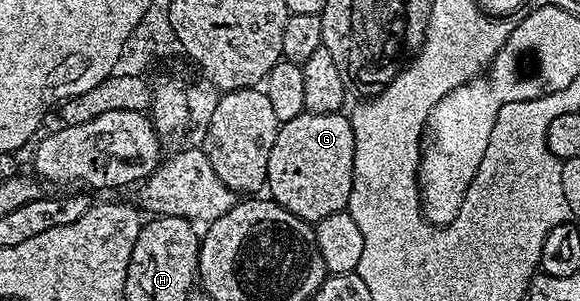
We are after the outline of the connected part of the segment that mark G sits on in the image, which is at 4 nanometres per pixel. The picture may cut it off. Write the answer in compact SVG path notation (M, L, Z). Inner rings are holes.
M304 112L280 125L277 140L273 140L273 152L269 152L266 185L270 197L276 204L293 212L293 216L314 224L320 222L325 216L333 216L333 212L346 210L352 188L353 128L351 119L346 113L309 114Z

